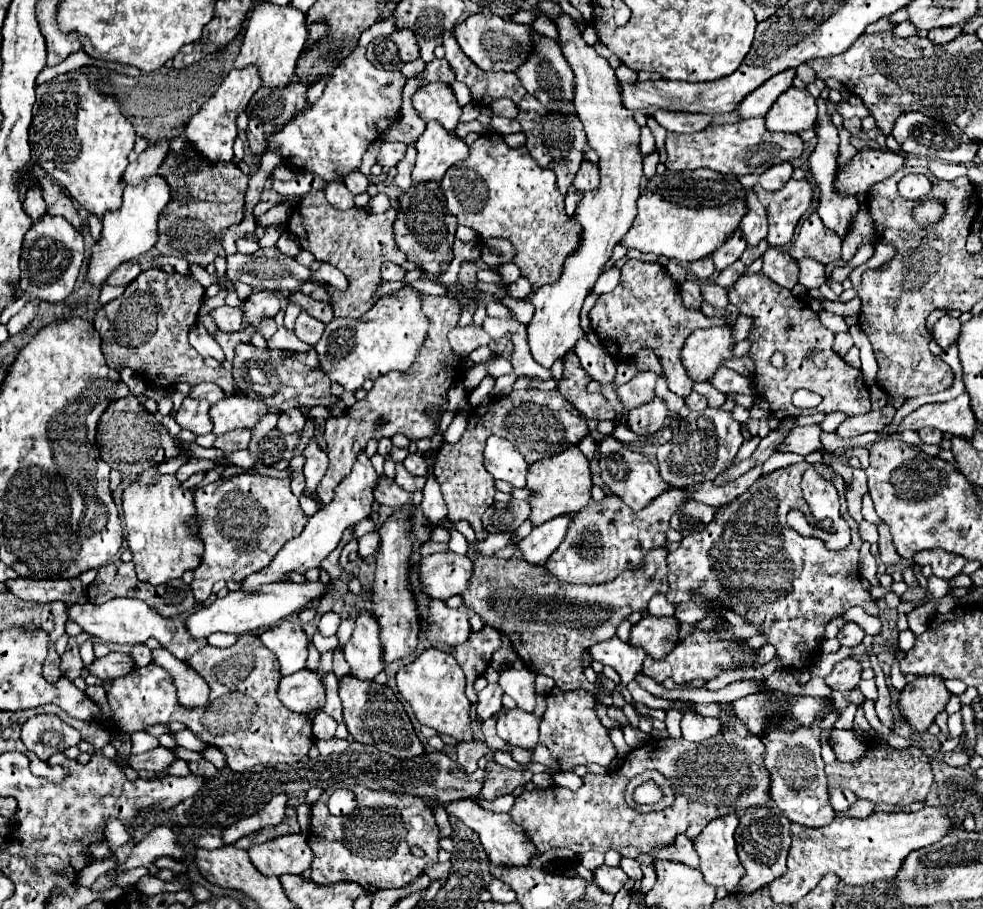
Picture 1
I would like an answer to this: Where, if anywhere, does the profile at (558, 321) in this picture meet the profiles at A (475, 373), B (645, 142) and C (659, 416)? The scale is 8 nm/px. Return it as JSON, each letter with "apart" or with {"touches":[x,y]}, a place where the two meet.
{"A":"apart","B":{"touches":[638,144]},"C":"apart"}

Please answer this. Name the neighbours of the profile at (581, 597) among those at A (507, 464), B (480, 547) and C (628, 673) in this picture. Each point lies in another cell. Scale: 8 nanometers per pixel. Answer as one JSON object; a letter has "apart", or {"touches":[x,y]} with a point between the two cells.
{"A":"apart","B":{"touches":[484,556]},"C":{"touches":[602,640]}}

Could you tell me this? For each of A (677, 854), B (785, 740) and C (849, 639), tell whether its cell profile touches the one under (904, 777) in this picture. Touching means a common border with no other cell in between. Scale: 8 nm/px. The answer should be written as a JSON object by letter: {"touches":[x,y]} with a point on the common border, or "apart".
{"A":"apart","B":{"touches":[824,772]},"C":"apart"}

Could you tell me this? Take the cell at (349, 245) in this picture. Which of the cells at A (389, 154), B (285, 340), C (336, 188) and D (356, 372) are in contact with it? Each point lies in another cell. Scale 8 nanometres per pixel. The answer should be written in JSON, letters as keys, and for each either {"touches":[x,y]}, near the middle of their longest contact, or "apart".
{"A":"apart","B":"apart","C":{"touches":[334,206]},"D":{"touches":[359,316]}}

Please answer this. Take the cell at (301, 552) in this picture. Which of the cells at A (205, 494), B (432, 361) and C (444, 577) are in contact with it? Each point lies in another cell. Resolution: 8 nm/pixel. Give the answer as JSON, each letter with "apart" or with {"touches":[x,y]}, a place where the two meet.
{"A":{"touches":[277,552]},"B":{"touches":[343,478]},"C":"apart"}

